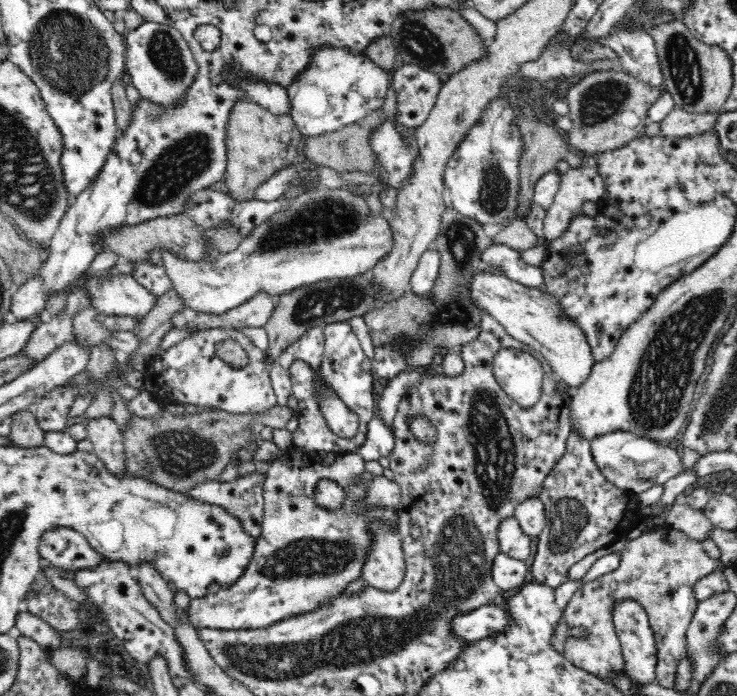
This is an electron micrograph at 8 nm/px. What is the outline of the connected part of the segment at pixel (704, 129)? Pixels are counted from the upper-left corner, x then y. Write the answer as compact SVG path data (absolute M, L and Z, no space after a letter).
M674 108L658 123L660 125L658 135L692 138L712 131L716 118L718 118L718 113L686 112L680 108Z

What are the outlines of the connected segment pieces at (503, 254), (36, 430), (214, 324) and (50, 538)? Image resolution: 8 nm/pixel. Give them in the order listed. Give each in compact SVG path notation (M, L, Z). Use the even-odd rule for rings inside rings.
M495 244L492 248L484 251L481 256L483 264L502 267L509 280L518 282L527 287L539 288L544 283L544 264L532 266L525 264L520 253L504 244Z
M31 409L16 413L8 422L11 425L10 444L20 448L45 445L45 434L42 432L35 413Z
M260 290L250 300L223 315L198 313L194 322L187 324L187 328L192 326L193 328L205 329L238 329L242 326L263 327L271 319L275 306L274 298L265 290Z
M52 526L40 538L39 555L51 566L66 571L88 570L106 562L80 532L66 526Z

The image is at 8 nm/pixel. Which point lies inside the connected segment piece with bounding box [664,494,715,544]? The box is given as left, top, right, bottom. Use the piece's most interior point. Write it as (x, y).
(680, 516)

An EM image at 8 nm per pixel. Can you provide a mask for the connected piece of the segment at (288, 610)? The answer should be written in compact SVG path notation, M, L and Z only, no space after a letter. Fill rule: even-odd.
M292 445L285 451L282 451L280 455L274 458L270 462L270 468L265 474L265 482L263 485L263 501L265 502L265 509L263 510L263 521L261 524L261 532L257 536L256 548L253 554L253 559L249 564L249 567L244 574L234 583L230 588L222 589L222 587L214 586L210 587L210 592L199 599L191 600L190 606L187 608L187 619L190 624L196 628L218 628L220 630L232 630L232 629L256 629L266 628L266 626L274 624L279 620L286 620L288 617L295 617L311 613L320 607L326 606L334 599L337 599L340 595L344 594L345 590L351 582L357 581L361 578L363 564L366 562L368 553L373 545L373 528L371 524L374 521L382 521L382 525L386 525L388 529L399 532L399 511L394 506L369 506L369 504L363 504L363 500L367 495L368 488L370 488L370 482L365 482L361 478L361 474L365 471L365 460L359 455L359 453L346 453L336 456L335 461L324 466L321 463L316 463L306 452L300 452L300 447ZM323 478L333 480L337 482L345 492L345 501L343 507L337 511L325 511L320 509L316 503L314 503L314 488L318 484L319 480Z

